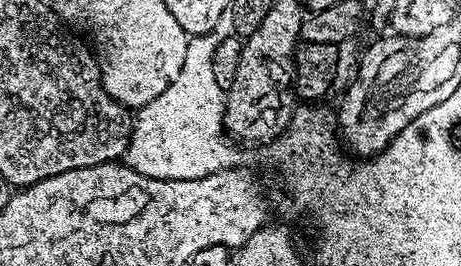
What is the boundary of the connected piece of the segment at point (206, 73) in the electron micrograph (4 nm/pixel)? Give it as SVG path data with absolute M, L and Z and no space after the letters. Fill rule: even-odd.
M212 35L190 36L183 70L175 74L175 82L147 106L136 109L133 131L123 163L147 178L160 180L198 180L224 168L242 163L241 152L227 138L224 126L226 89L215 82L211 58L217 45Z

